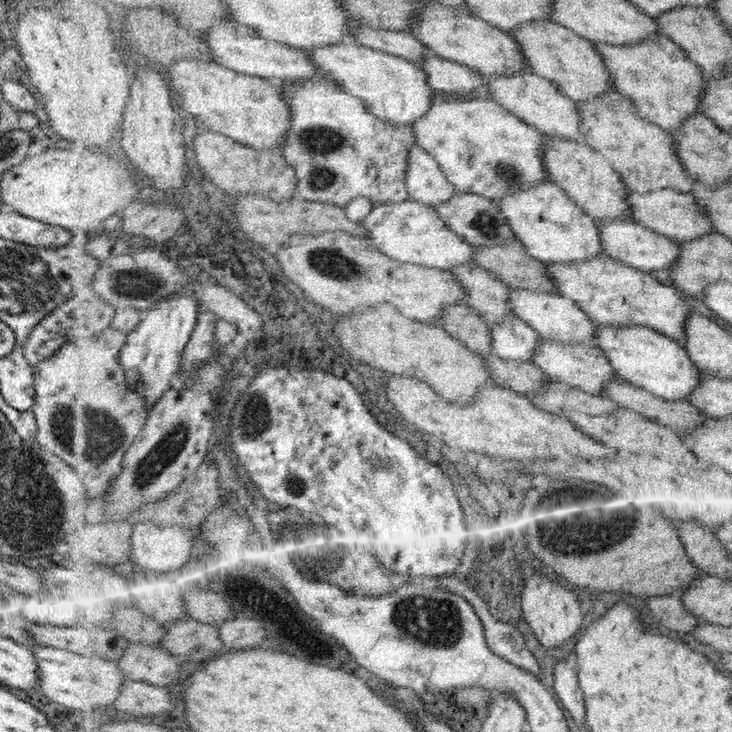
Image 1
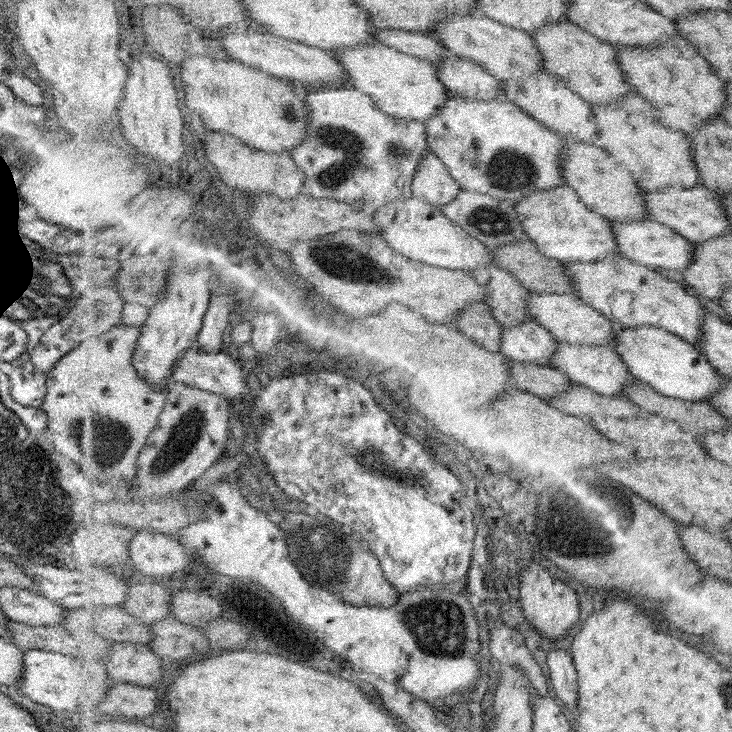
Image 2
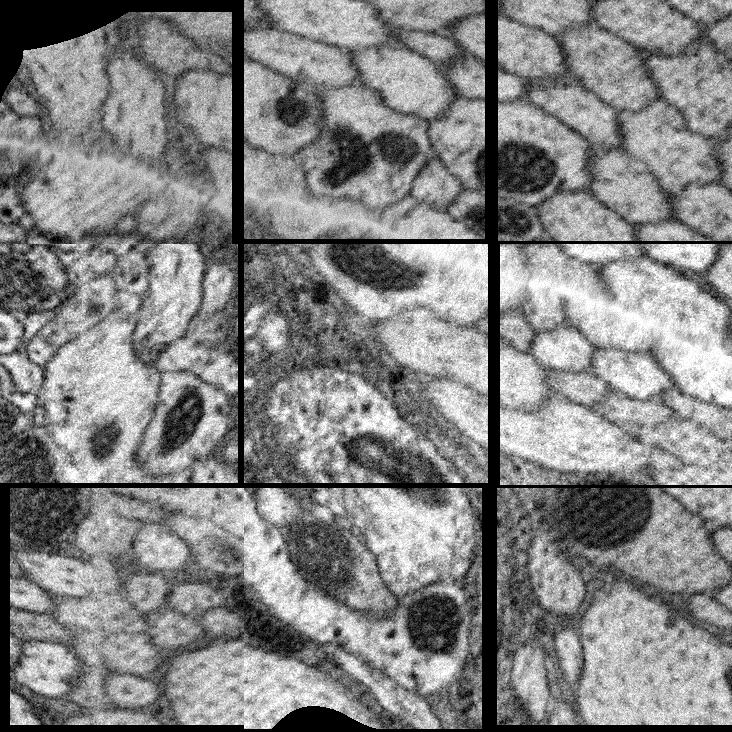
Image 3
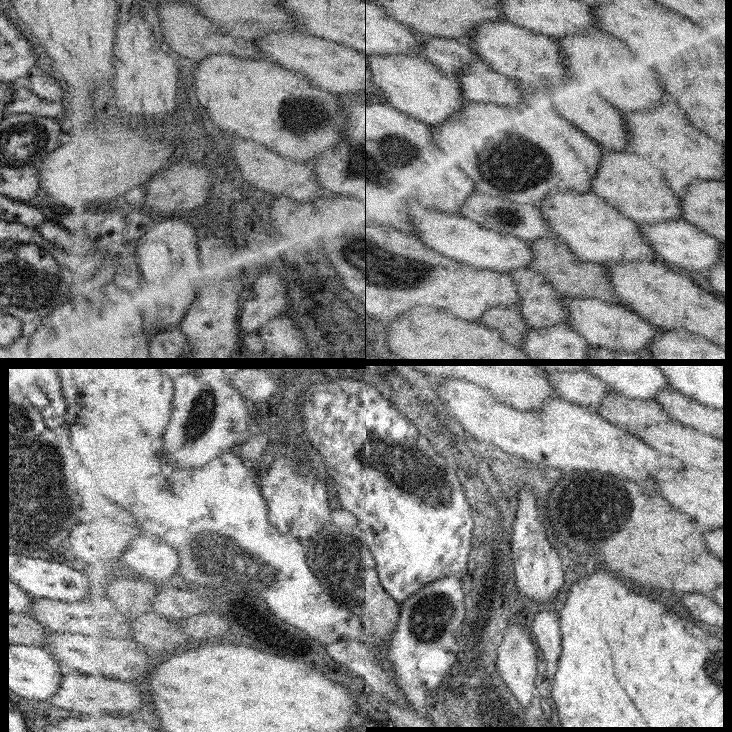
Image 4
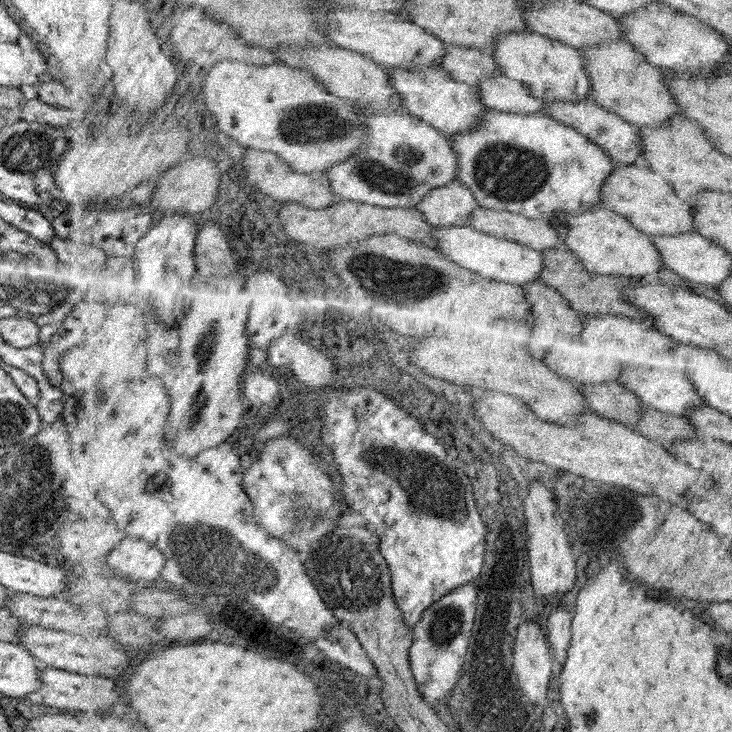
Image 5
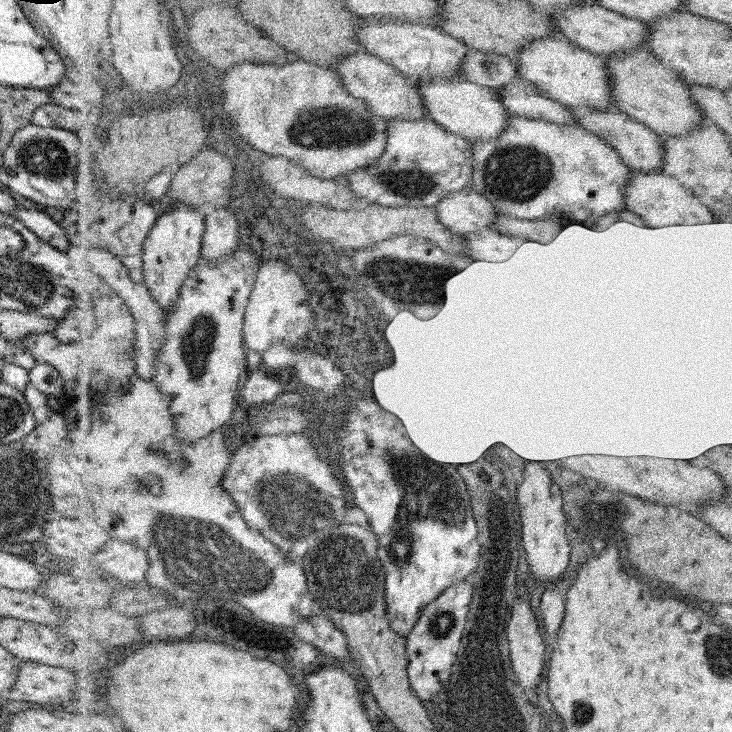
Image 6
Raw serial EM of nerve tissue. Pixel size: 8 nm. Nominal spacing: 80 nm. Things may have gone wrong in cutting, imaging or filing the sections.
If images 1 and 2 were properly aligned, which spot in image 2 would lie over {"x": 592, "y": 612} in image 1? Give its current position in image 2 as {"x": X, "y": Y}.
{"x": 592, "y": 616}

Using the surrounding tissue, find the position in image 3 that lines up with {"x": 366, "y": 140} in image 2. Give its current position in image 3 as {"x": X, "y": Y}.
{"x": 362, "y": 136}

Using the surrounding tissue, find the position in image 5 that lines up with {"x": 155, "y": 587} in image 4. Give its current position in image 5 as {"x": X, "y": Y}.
{"x": 149, "y": 587}

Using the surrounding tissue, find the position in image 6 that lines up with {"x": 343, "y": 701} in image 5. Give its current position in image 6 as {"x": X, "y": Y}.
{"x": 336, "y": 700}

